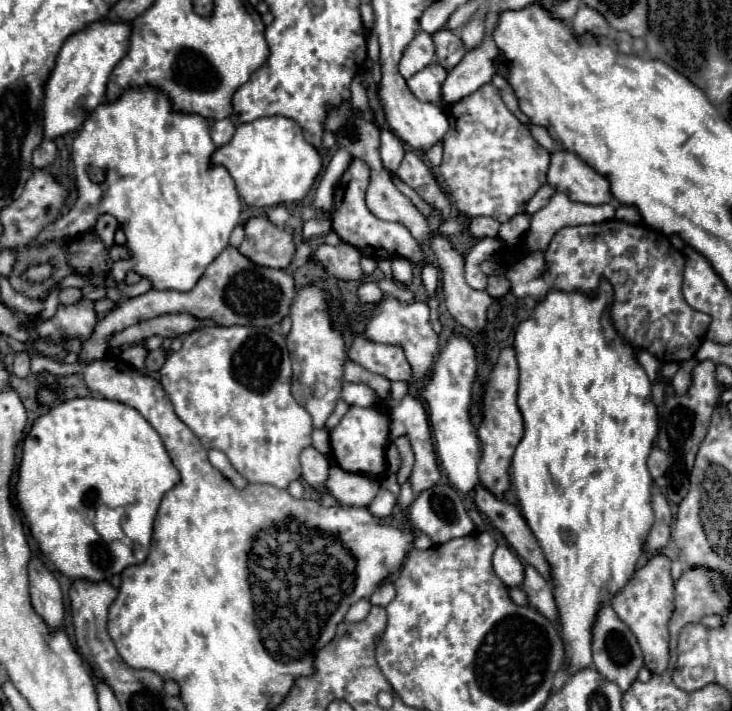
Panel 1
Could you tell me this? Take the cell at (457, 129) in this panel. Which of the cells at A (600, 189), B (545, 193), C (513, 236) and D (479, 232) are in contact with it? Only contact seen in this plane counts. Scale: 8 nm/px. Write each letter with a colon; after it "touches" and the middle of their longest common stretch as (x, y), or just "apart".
A: touches (548, 168)
B: touches (533, 195)
C: touches (512, 216)
D: touches (486, 216)

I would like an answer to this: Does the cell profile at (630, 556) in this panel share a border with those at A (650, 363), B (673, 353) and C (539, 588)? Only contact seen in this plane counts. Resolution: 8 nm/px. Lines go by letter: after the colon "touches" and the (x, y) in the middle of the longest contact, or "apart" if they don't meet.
A: touches (643, 368)
B: touches (609, 307)
C: touches (554, 600)

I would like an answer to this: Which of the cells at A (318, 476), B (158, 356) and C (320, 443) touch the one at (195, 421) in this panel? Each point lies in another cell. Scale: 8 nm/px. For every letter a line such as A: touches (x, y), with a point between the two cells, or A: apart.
A: touches (300, 462)
B: touches (164, 361)
C: touches (311, 436)

